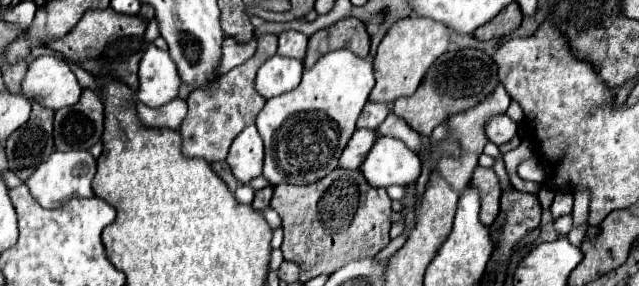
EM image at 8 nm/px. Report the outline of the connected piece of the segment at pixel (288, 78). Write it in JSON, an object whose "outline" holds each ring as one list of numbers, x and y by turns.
{"outline":[[275,54,273,58,269,58,255,76,255,90,265,98,273,98,279,94,285,94,293,88,299,86,301,82,301,72,303,72,303,64,299,60,293,58,283,58,279,54]]}

